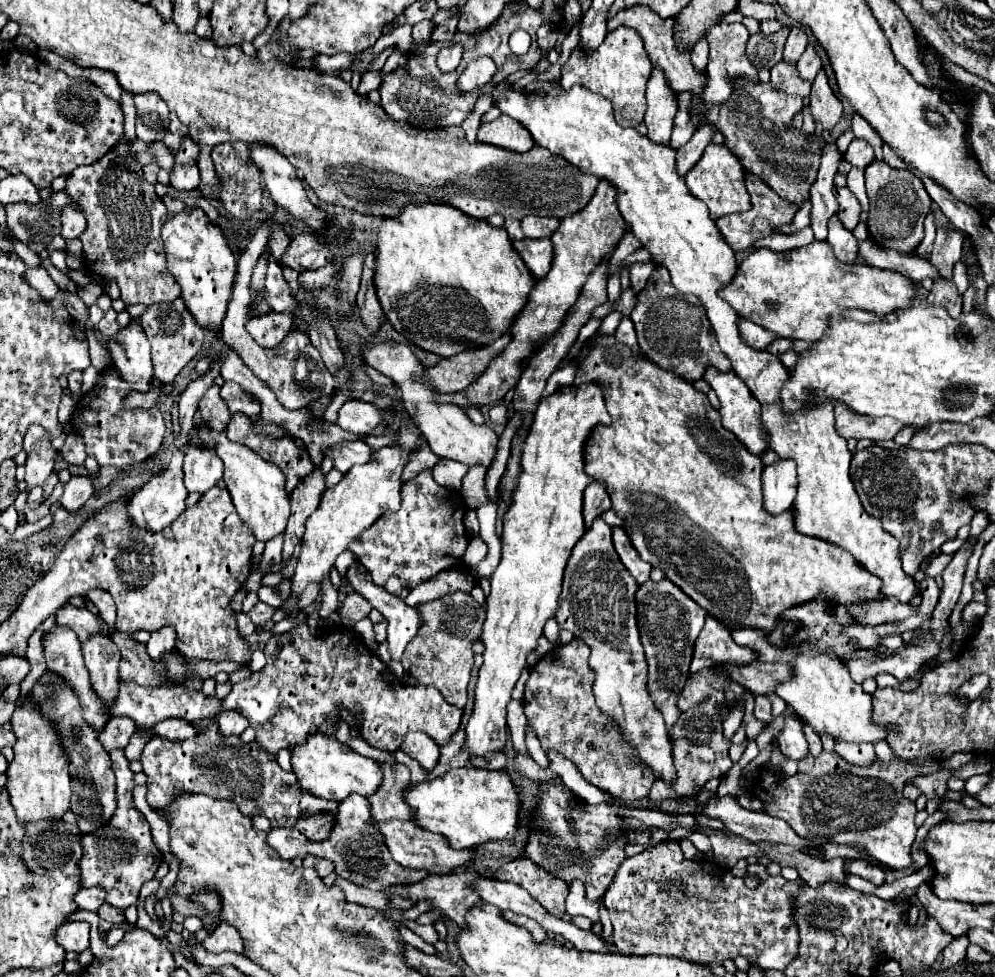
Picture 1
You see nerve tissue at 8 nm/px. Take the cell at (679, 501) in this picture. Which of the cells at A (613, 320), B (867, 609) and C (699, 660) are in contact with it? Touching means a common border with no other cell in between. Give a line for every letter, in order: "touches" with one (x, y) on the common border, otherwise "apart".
A: touches (605, 334)
B: touches (857, 602)
C: touches (719, 622)

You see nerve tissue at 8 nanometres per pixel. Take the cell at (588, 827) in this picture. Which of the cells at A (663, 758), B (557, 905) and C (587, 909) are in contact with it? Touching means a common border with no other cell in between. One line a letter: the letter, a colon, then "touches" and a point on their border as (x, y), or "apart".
A: apart
B: touches (545, 869)
C: touches (584, 890)

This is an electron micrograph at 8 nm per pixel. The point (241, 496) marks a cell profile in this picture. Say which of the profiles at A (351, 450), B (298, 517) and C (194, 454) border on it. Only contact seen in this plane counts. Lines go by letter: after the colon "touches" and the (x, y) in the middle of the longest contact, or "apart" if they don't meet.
A: apart
B: touches (288, 513)
C: touches (215, 453)

